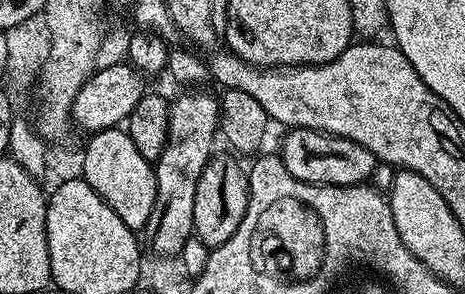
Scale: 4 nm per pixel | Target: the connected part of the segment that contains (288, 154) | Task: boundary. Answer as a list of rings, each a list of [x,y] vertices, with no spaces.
[[[291,129],[288,134],[281,150],[285,167],[298,181],[310,185],[362,185],[377,163],[373,151],[344,137],[319,133],[316,129]]]

